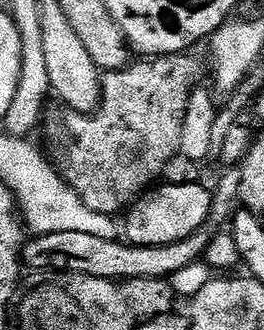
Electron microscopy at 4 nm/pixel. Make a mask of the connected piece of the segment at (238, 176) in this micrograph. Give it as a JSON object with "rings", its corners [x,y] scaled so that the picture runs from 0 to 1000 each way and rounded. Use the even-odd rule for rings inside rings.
{"rings":[[[871,503],[852,518],[856,524],[830,539],[826,561],[807,561],[792,661],[758,700],[727,706],[708,724],[652,739],[610,739],[598,748],[530,748],[462,727],[394,727],[303,700],[246,700],[102,724],[83,752],[87,803],[129,824],[337,830],[436,855],[504,848],[515,839],[640,845],[705,806],[761,791],[811,715],[837,706],[883,664],[909,618],[902,579],[917,548],[917,515],[913,506]]]}

